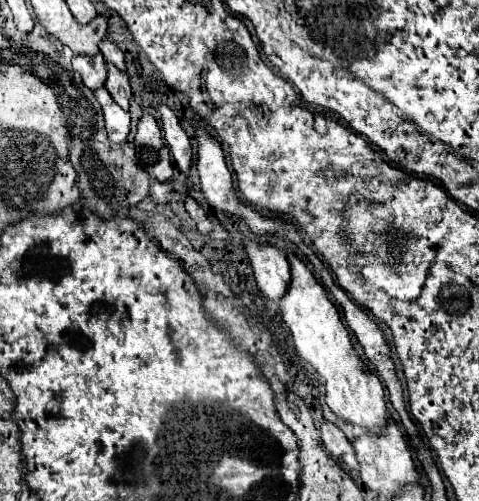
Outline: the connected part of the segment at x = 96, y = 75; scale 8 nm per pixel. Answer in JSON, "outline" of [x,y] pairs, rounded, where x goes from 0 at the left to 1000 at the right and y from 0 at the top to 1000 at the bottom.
{"outline":[[[161,108],[161,112],[152,112],[152,136],[169,148],[177,172],[190,176],[190,180],[211,176],[219,156],[223,156],[215,108],[198,108],[198,112]]]}

